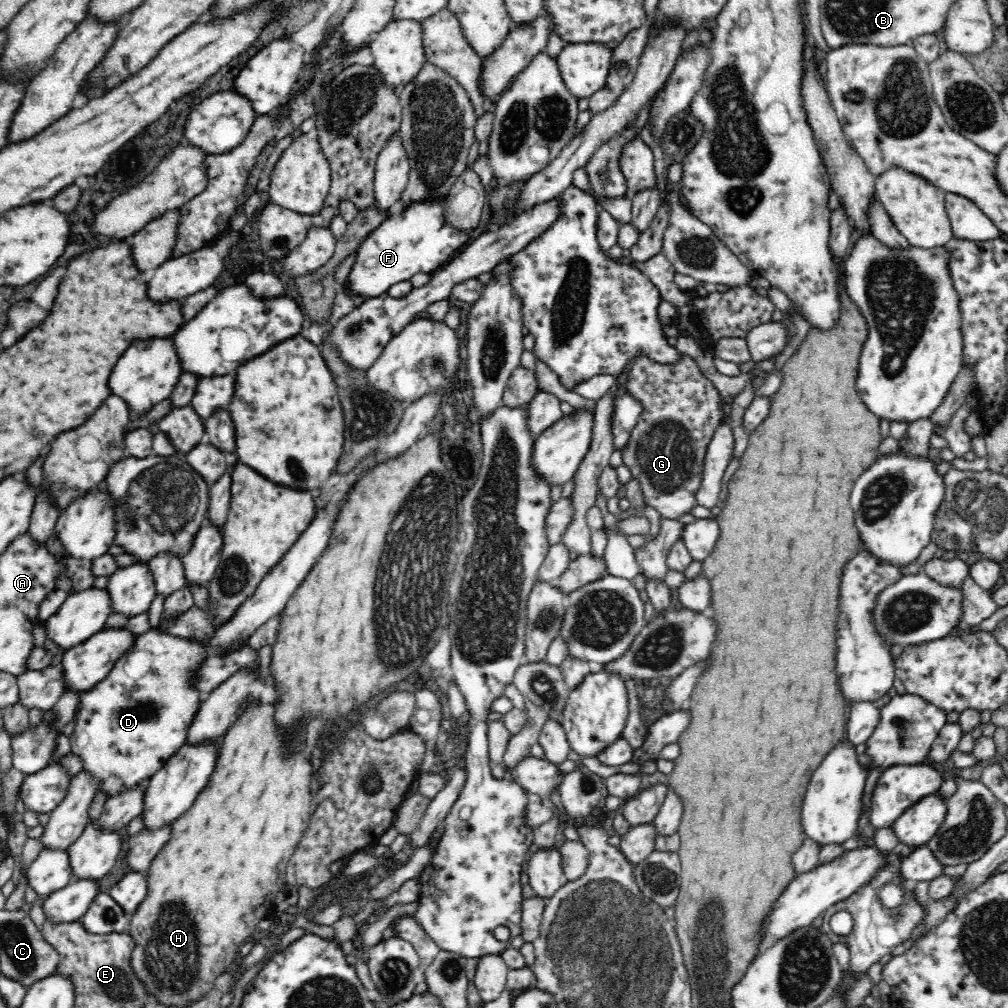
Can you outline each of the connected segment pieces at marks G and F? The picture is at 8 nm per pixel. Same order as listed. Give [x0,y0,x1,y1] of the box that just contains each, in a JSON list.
[[622,353,722,519],[345,202,469,301]]

